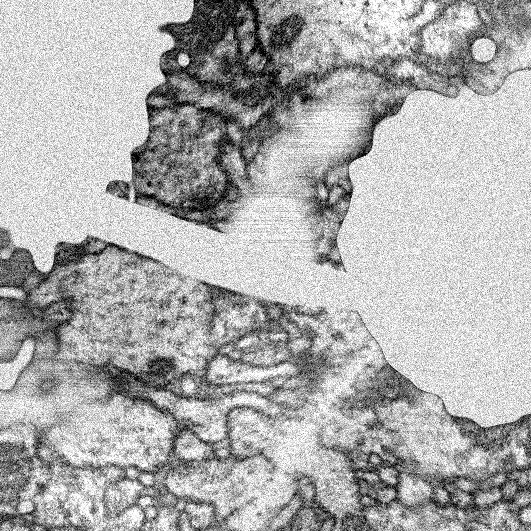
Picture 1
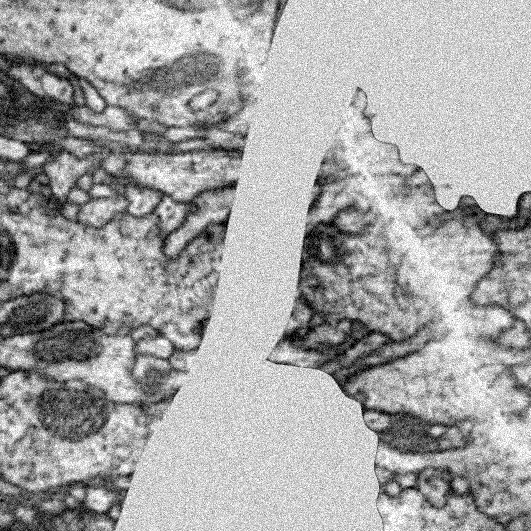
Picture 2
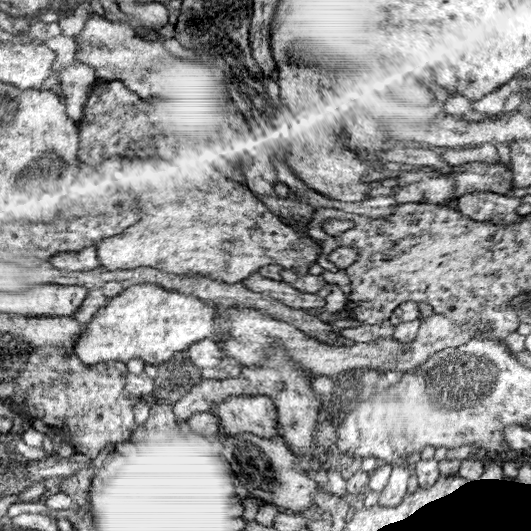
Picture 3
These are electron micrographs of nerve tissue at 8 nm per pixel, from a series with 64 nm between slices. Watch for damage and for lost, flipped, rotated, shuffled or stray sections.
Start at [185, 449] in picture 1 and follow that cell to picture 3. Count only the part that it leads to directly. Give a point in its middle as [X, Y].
[206, 355]

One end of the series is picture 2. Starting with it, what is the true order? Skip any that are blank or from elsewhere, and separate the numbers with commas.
2, 3, 1

